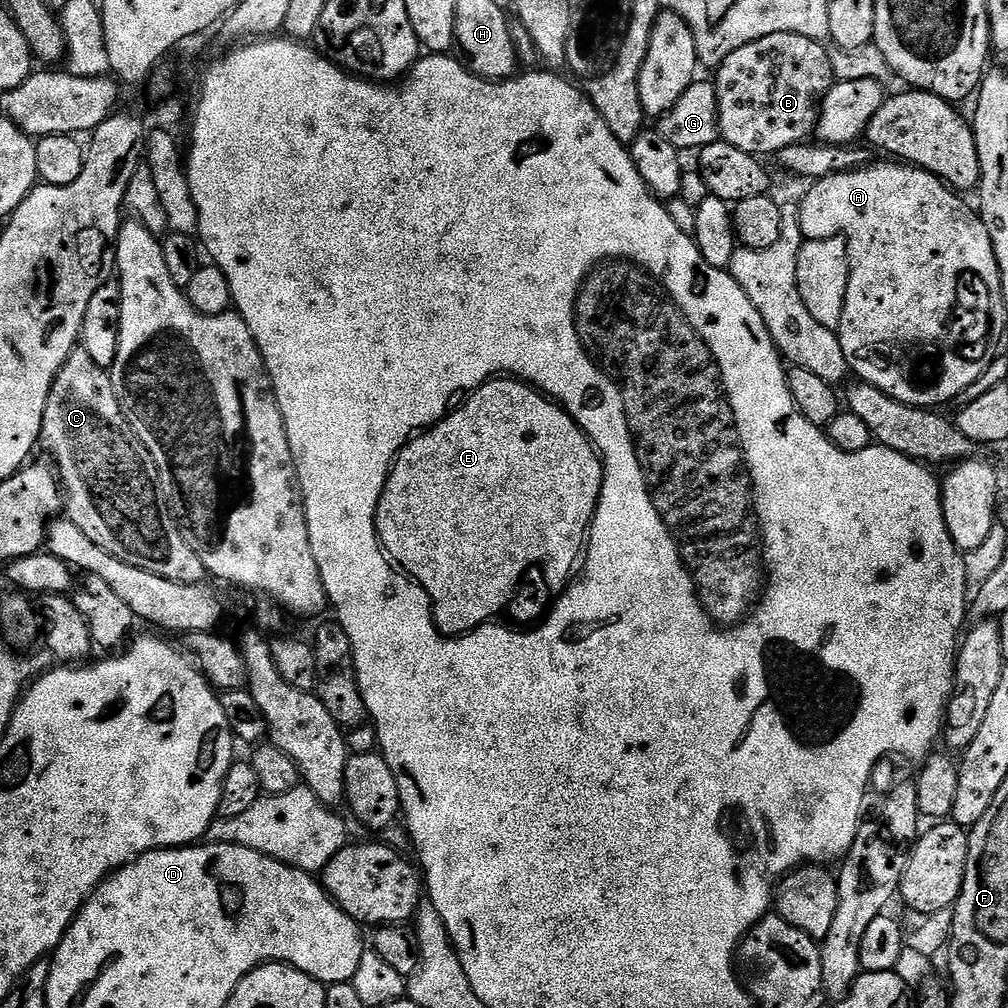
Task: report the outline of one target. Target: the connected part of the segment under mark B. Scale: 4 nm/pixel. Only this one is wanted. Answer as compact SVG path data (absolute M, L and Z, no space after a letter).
M779 32L766 38L750 40L746 46L735 48L718 65L714 75L720 139L757 158L775 157L786 146L807 141L816 127L818 98L823 97L834 83L832 60L824 46L821 41L811 40L797 32Z

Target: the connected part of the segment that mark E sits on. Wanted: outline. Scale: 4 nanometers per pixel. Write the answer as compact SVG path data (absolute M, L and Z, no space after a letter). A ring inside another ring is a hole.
M496 368L496 372L488 372L480 384L464 388L464 392L460 392L460 400L452 400L452 404L448 404L448 408L444 408L436 420L428 420L428 424L411 432L408 443L396 455L396 461L392 463L386 478L376 517L376 535L380 537L380 548L392 567L403 572L416 588L420 588L420 592L424 592L424 600L428 600L428 624L432 624L436 640L444 640L444 644L472 640L482 626L496 628L496 632L508 632L508 636L536 636L536 632L544 632L544 628L548 628L548 620L552 620L554 609L564 604L564 596L568 596L572 588L580 588L580 584L584 584L584 576L588 576L588 560L592 560L592 536L596 536L596 520L600 520L603 481L602 449L600 444L596 444L596 436L592 436L592 432L588 432L588 428L576 420L576 412L572 412L572 408L568 408L568 404L564 404L556 392L548 392L544 384L536 384L532 376L516 372L516 368ZM570 560L578 570L568 574L564 582L564 562L568 564Z

